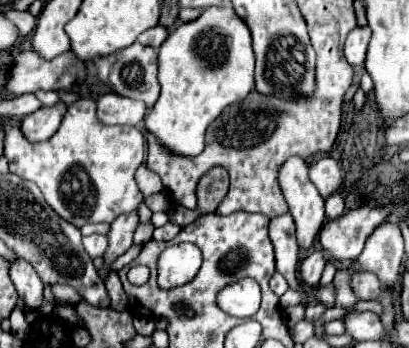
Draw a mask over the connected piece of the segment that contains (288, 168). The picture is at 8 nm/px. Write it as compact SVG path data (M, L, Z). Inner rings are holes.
M299 157L287 159L279 171L279 183L295 219L299 251L309 251L325 221L325 207L319 191L307 177L307 163Z

